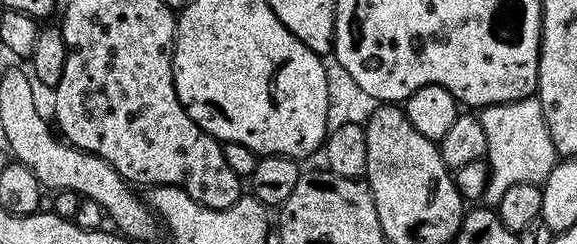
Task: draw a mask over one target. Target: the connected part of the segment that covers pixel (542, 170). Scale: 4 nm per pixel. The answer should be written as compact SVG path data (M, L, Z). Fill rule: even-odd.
M536 96L487 105L480 110L479 116L483 123L483 135L487 135L485 157L489 166L489 182L483 198L486 206L496 207L499 199L503 199L503 191L515 187L515 183L541 185L547 175L551 175L559 163L559 154L551 139L551 131L547 131L547 119Z

